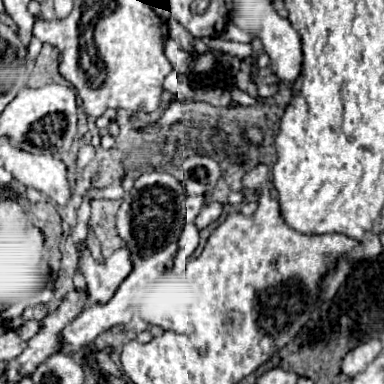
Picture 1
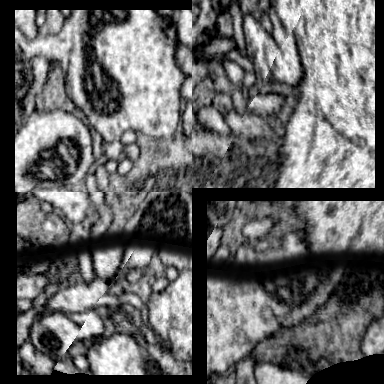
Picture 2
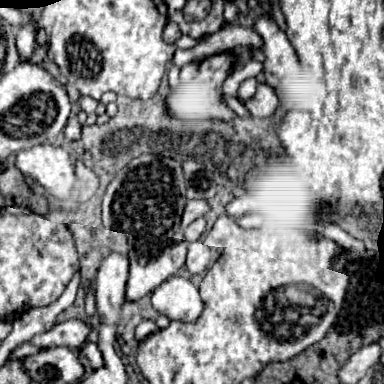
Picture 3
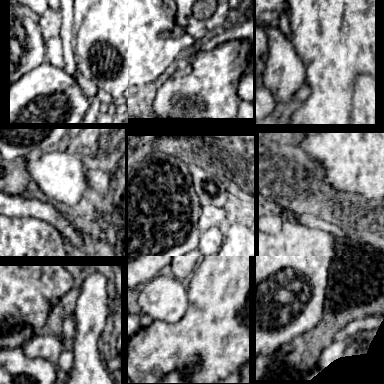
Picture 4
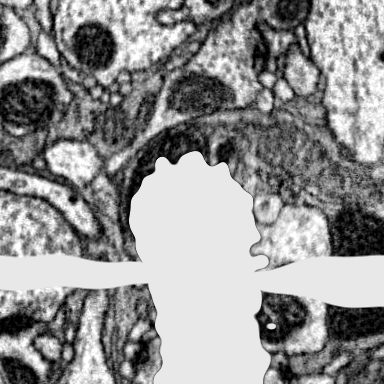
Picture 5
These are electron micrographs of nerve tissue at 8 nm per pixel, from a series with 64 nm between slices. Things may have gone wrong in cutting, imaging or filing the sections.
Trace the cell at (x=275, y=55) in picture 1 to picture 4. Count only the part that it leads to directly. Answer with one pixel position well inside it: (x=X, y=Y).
(x=284, y=74)

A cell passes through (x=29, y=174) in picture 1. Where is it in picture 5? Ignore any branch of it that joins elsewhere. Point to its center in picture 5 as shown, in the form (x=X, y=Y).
(x=77, y=162)

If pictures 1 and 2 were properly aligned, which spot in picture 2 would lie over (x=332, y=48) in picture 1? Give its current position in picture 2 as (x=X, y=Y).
(x=323, y=53)

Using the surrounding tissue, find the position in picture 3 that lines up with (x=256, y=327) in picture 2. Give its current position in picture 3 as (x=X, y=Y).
(x=250, y=365)

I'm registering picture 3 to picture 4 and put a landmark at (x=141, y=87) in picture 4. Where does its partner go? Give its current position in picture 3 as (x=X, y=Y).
(x=135, y=96)

